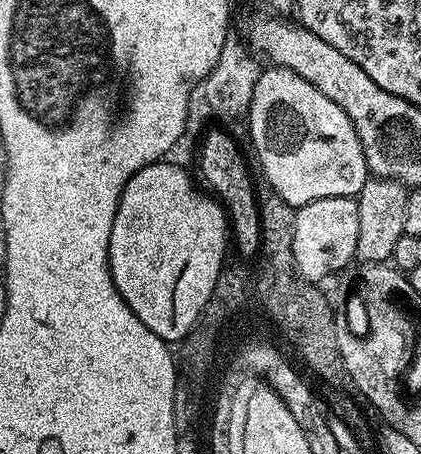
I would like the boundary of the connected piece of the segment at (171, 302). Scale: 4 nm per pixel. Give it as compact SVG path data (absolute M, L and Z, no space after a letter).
M162 159L133 174L121 192L109 240L111 279L127 307L139 315L148 329L166 343L177 343L188 335L211 299L221 268L227 261L225 244L229 245L230 241L231 225L222 202L200 188L188 168Z

